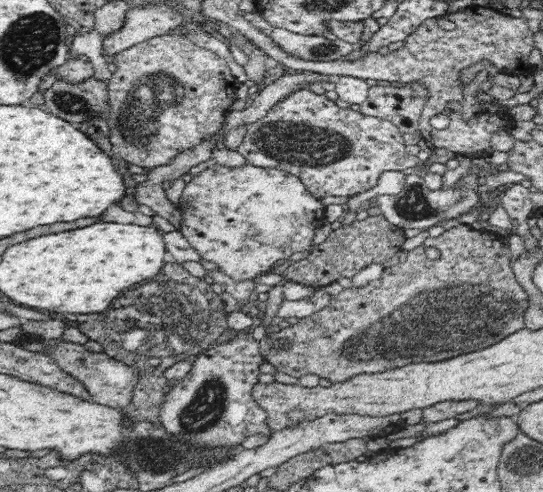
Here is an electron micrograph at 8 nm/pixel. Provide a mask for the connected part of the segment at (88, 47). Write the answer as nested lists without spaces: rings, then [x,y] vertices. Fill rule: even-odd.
[[[95,27],[84,30],[80,35],[74,37],[69,47],[69,53],[73,53],[69,58],[76,57],[78,54],[84,54],[86,60],[89,60],[95,70],[95,78],[102,81],[109,81],[113,73],[108,71],[108,62],[104,52],[104,37],[95,29]]]

